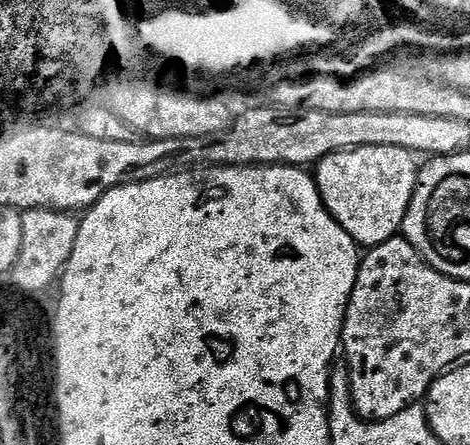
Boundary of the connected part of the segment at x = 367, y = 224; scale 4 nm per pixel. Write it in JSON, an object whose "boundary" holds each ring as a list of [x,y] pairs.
{"boundary":[[[360,147],[336,151],[316,163],[315,178],[323,205],[362,248],[377,247],[404,228],[419,170],[413,159],[414,152],[407,149]]]}

